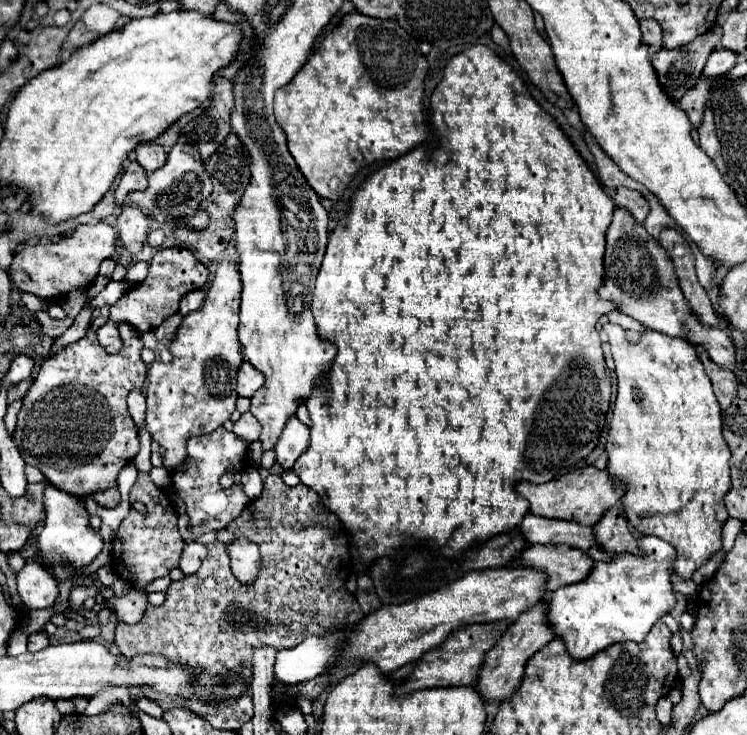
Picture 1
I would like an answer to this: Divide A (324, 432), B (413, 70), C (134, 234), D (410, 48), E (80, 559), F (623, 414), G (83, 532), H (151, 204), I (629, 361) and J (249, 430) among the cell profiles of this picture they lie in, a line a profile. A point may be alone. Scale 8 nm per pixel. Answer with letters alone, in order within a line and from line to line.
A
B D
C
E G
F I
H
J

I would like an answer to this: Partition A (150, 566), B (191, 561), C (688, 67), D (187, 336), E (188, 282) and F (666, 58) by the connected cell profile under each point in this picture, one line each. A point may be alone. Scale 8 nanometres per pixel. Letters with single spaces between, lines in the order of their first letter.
A
B
C F
D
E

